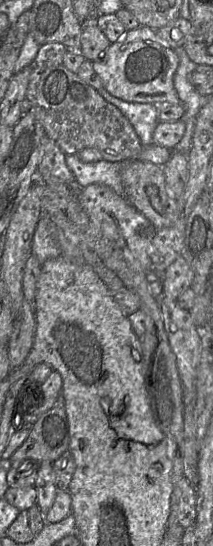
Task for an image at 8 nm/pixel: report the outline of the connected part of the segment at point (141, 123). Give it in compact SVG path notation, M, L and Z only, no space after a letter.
M104 87L98 89L97 92L107 102L116 106L130 121L143 146L153 143L153 132L159 123L159 106L124 101L111 95Z

